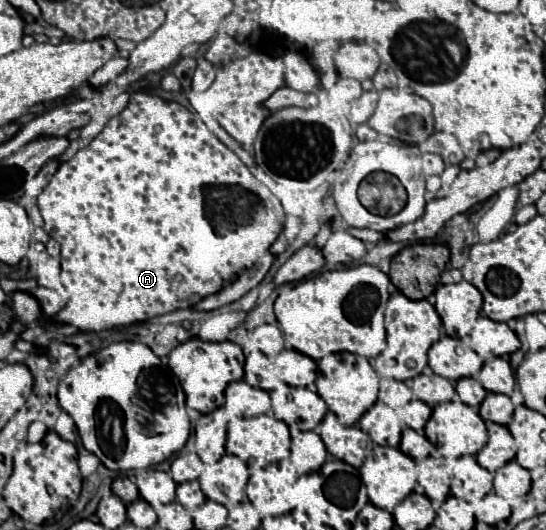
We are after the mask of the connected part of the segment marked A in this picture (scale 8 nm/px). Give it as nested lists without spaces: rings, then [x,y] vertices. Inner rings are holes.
[[[132,93],[128,107],[122,113],[118,113],[116,117],[112,117],[106,123],[106,127],[90,141],[88,147],[80,149],[70,161],[62,163],[58,167],[58,171],[52,175],[46,189],[38,195],[38,209],[44,217],[44,231],[50,237],[54,237],[62,247],[60,279],[62,279],[62,285],[66,287],[66,291],[70,293],[66,307],[54,319],[58,323],[74,325],[80,331],[102,331],[102,329],[112,329],[112,327],[144,321],[148,317],[164,315],[164,313],[170,313],[176,309],[188,309],[188,307],[196,305],[200,299],[204,299],[206,295],[220,291],[226,283],[230,283],[234,279],[234,275],[238,275],[242,269],[256,263],[256,259],[268,251],[268,247],[276,241],[276,237],[282,231],[282,215],[264,213],[266,197],[264,195],[258,197],[258,191],[266,191],[266,189],[262,189],[258,185],[262,185],[262,183],[256,181],[256,177],[240,161],[240,157],[234,151],[230,151],[212,131],[208,131],[208,127],[196,113],[188,111],[180,103],[166,101],[158,95]]]

